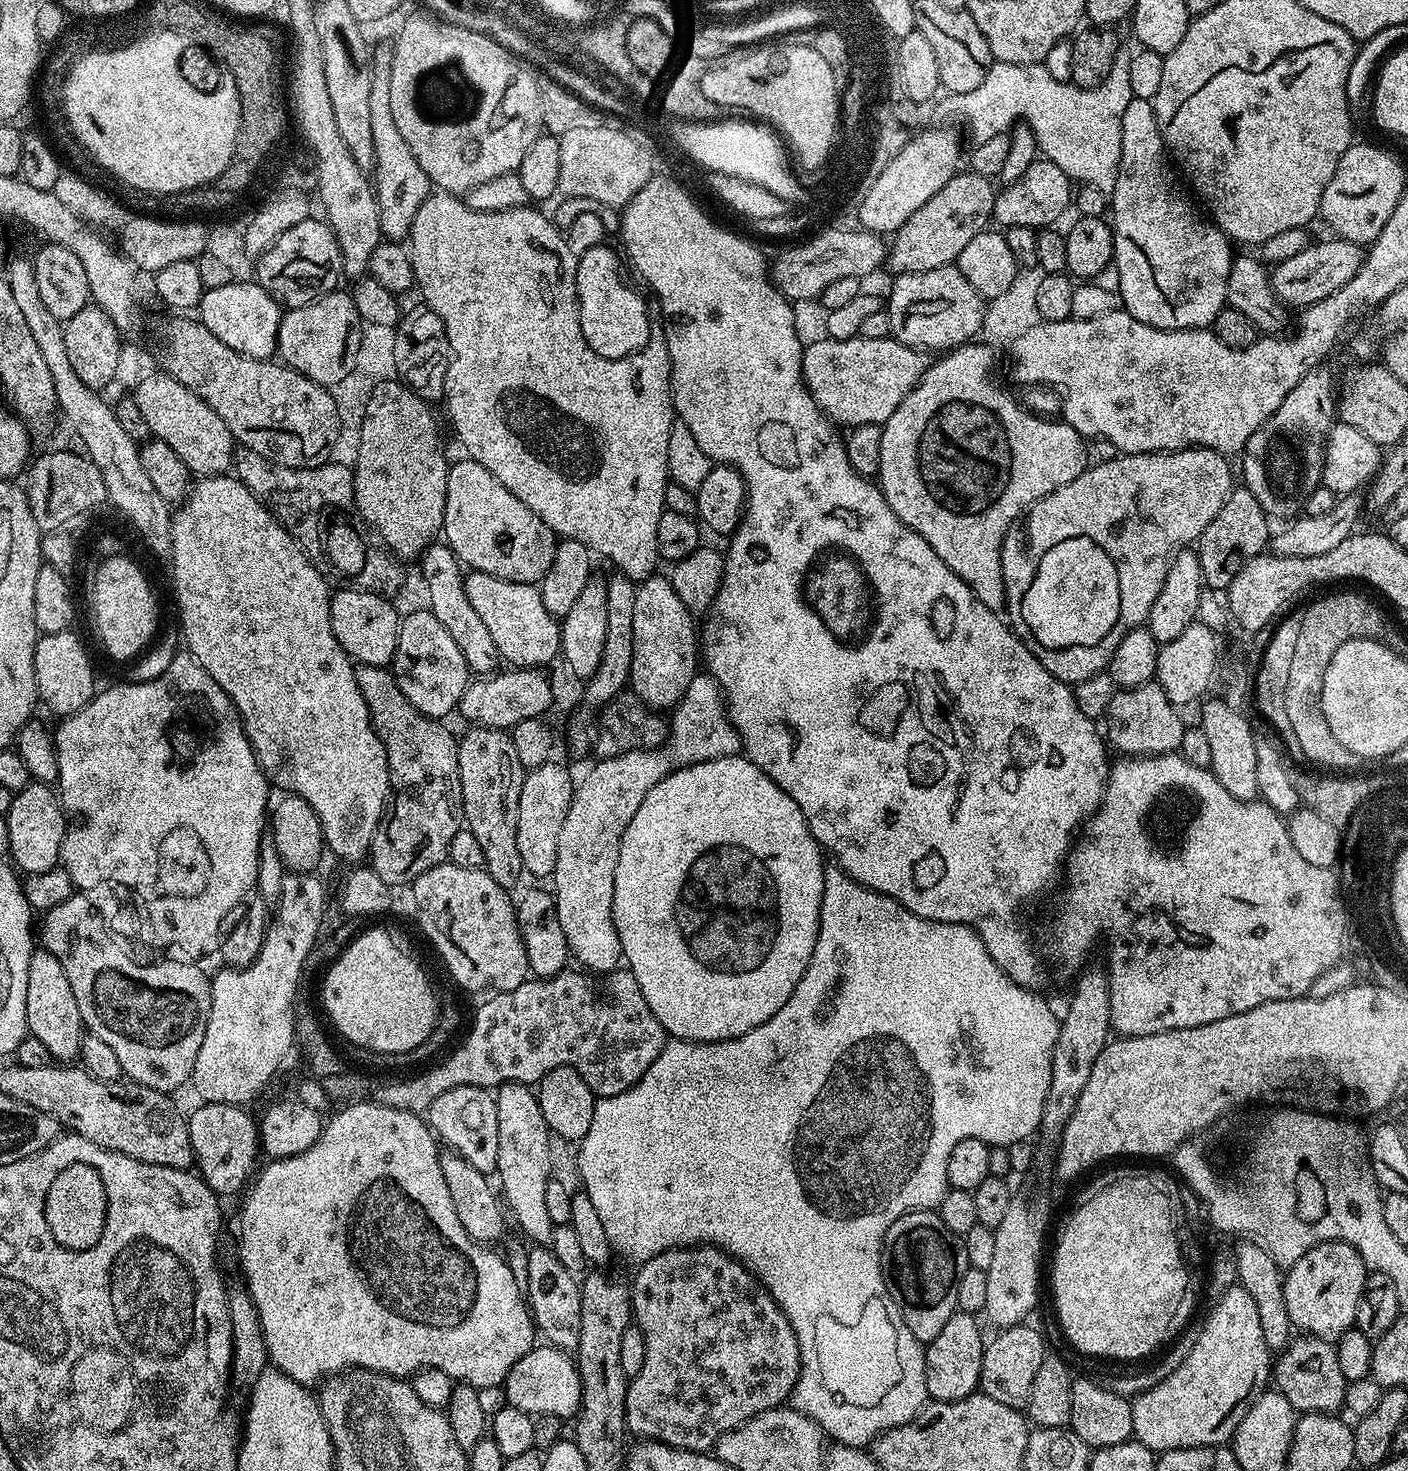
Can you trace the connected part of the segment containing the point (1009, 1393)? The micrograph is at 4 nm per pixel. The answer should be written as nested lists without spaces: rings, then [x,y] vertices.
[[[1025,1322],[1015,1324],[1013,1328],[997,1331],[995,1333],[997,1336],[993,1340],[991,1337],[985,1343],[979,1391],[994,1398],[994,1402],[1002,1402],[1002,1406],[1027,1409],[1036,1371],[1042,1367],[1046,1355],[1044,1336],[1030,1325],[1031,1323]]]

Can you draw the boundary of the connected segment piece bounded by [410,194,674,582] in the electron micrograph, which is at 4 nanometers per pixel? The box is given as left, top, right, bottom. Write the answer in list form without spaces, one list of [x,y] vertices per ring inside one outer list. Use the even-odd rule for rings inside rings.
[[[429,194],[422,202],[422,206],[418,206],[418,214],[414,214],[414,222],[410,233],[410,255],[412,257],[412,269],[416,275],[414,281],[415,287],[420,287],[423,303],[427,304],[430,310],[434,310],[434,314],[438,314],[444,323],[446,330],[446,338],[448,339],[448,350],[450,359],[448,369],[446,370],[446,378],[444,379],[444,399],[443,403],[448,404],[448,416],[452,419],[452,428],[456,431],[456,436],[460,439],[460,444],[465,448],[467,455],[471,459],[476,460],[482,466],[486,466],[486,470],[490,470],[490,474],[494,474],[494,478],[498,478],[498,482],[502,482],[502,486],[506,486],[506,490],[510,490],[510,494],[514,494],[514,498],[518,498],[518,502],[526,502],[526,506],[530,506],[530,510],[534,510],[534,514],[538,514],[538,518],[542,518],[542,522],[546,522],[546,526],[550,526],[557,537],[565,540],[577,540],[582,542],[593,553],[605,556],[610,563],[613,564],[617,573],[629,576],[631,580],[637,582],[644,580],[647,576],[653,575],[657,571],[656,564],[660,560],[658,554],[658,518],[662,518],[662,514],[666,511],[664,507],[664,491],[670,483],[668,474],[668,447],[670,446],[670,430],[674,423],[674,409],[672,407],[672,363],[670,362],[670,354],[668,353],[668,343],[664,337],[663,323],[656,322],[651,325],[649,340],[643,349],[633,353],[631,356],[620,357],[617,360],[604,358],[601,354],[596,354],[594,350],[586,342],[583,337],[582,326],[580,325],[580,304],[577,300],[576,292],[576,263],[577,253],[572,253],[572,248],[563,240],[561,229],[557,228],[551,219],[548,220],[540,212],[535,212],[535,207],[525,206],[522,208],[511,208],[510,210],[502,210],[501,212],[479,212],[478,210],[470,210],[470,206],[464,204],[463,199],[457,198],[452,194]]]

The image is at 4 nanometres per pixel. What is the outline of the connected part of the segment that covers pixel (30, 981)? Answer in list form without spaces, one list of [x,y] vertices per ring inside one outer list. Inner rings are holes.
[[[42,946],[33,951],[30,974],[26,974],[26,1018],[29,1033],[44,1043],[53,1061],[72,1062],[79,1057],[80,1041],[84,1039],[86,1029],[78,1014],[78,1002],[74,1002],[74,990],[70,990],[70,978],[66,978],[62,962]]]

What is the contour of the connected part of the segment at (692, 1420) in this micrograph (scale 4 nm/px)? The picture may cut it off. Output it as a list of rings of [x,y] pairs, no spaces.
[[[693,1246],[690,1248],[671,1248],[635,1269],[636,1280],[648,1284],[648,1328],[646,1327],[646,1351],[644,1365],[638,1375],[631,1381],[628,1390],[628,1410],[626,1428],[636,1438],[648,1442],[669,1444],[671,1448],[681,1448],[687,1452],[708,1452],[715,1449],[718,1438],[730,1430],[740,1428],[750,1418],[762,1414],[771,1408],[781,1407],[791,1397],[794,1386],[800,1377],[800,1347],[798,1338],[790,1326],[786,1314],[774,1302],[767,1288],[736,1259],[722,1248],[711,1246]]]

